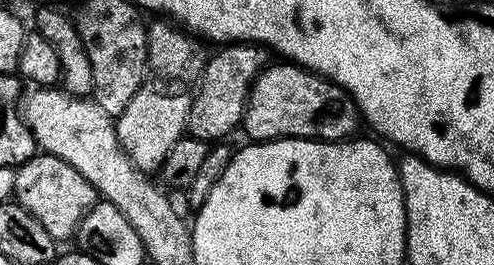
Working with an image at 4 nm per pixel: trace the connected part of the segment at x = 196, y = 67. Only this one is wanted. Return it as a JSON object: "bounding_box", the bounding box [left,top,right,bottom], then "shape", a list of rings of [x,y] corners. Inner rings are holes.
{"bounding_box":[116,20,208,171],"shape":[[[154,20],[148,26],[145,74],[138,91],[125,99],[122,115],[117,115],[116,129],[122,151],[138,170],[161,171],[168,152],[188,130],[194,92],[206,67],[208,50],[195,35],[170,20]]]}

